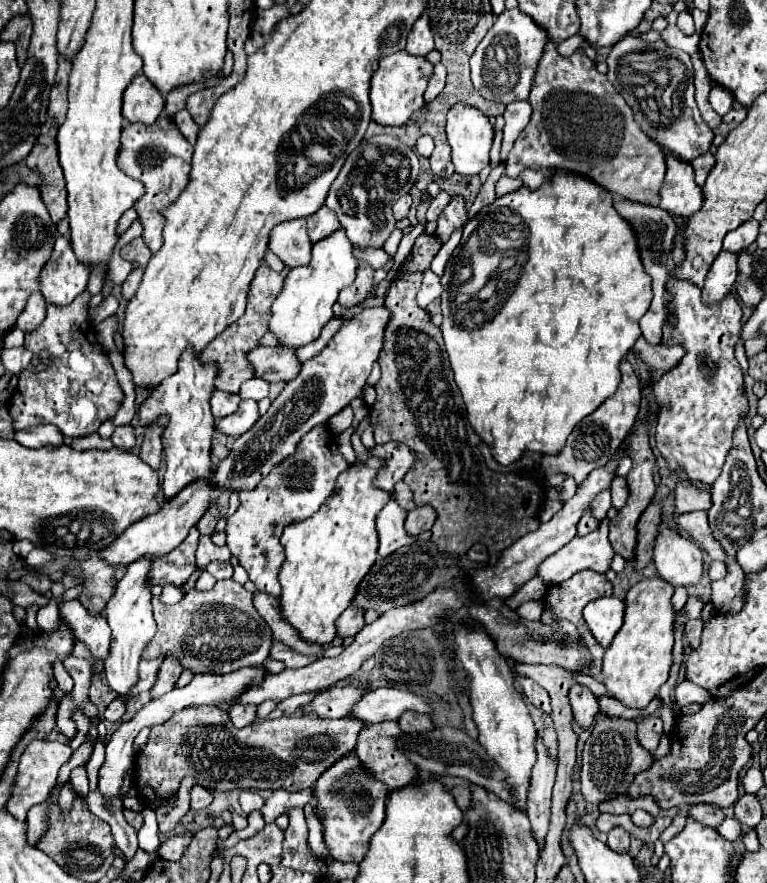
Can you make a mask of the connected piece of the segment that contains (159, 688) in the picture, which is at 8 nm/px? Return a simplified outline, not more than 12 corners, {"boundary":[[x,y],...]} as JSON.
{"boundary":[[172,656],[160,664],[150,696],[170,692],[184,668]]}

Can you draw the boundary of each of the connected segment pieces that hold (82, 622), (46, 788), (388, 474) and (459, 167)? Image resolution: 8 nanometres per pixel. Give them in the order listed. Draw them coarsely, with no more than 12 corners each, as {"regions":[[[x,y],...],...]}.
{"regions":[[[62,600],[60,618],[106,658],[110,626],[104,614],[88,614],[80,600]],[[34,739],[20,758],[6,810],[20,822],[48,798],[64,742]],[[400,442],[374,446],[386,460],[376,486],[392,492],[416,464],[416,452]],[[454,104],[446,136],[458,174],[490,164],[494,128],[480,110]]]}

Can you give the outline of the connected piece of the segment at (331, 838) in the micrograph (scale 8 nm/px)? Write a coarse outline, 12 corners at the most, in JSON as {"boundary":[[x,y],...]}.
{"boundary":[[356,752],[312,790],[324,844],[360,862],[388,790]]}

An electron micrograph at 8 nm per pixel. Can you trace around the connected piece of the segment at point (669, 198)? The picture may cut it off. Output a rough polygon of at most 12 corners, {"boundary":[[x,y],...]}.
{"boundary":[[666,154],[660,208],[684,218],[704,204],[692,164]]}

